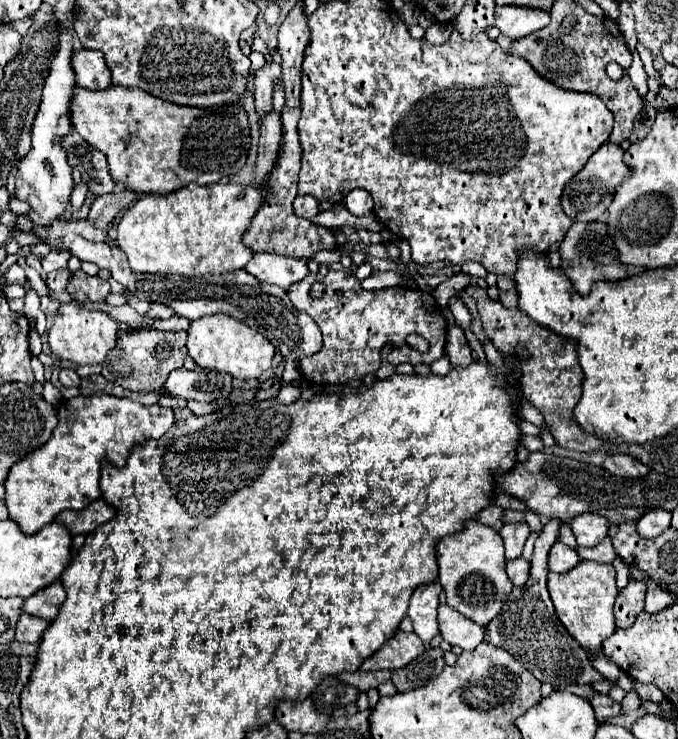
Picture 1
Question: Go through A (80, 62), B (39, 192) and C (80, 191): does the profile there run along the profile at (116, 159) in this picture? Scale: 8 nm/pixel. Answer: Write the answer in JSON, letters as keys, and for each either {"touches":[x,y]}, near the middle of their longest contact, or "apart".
{"A":{"touches":[92,89]},"B":{"touches":[70,108]},"C":"apart"}

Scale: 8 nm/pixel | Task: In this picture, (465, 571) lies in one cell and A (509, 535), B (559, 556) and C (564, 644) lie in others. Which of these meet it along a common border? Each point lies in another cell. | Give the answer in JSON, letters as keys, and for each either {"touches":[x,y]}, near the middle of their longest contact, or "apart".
{"A":{"touches":[503,545]},"B":"apart","C":{"touches":[503,608]}}

